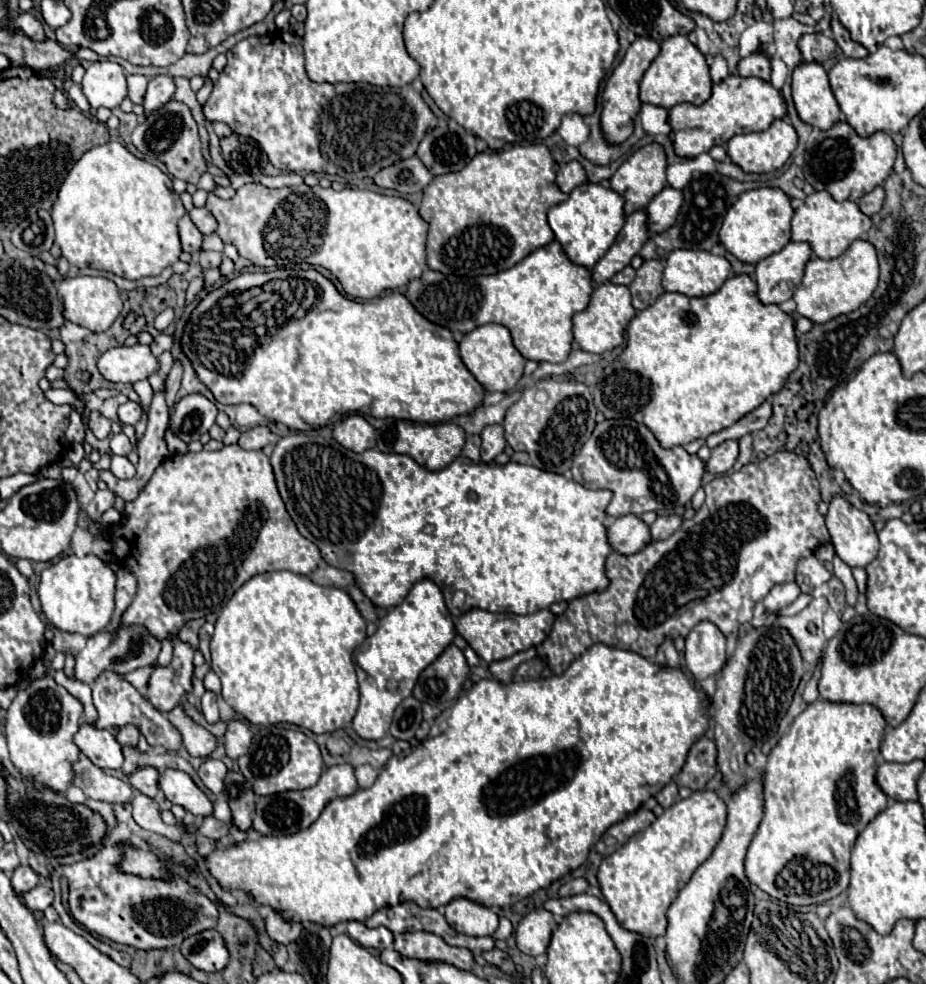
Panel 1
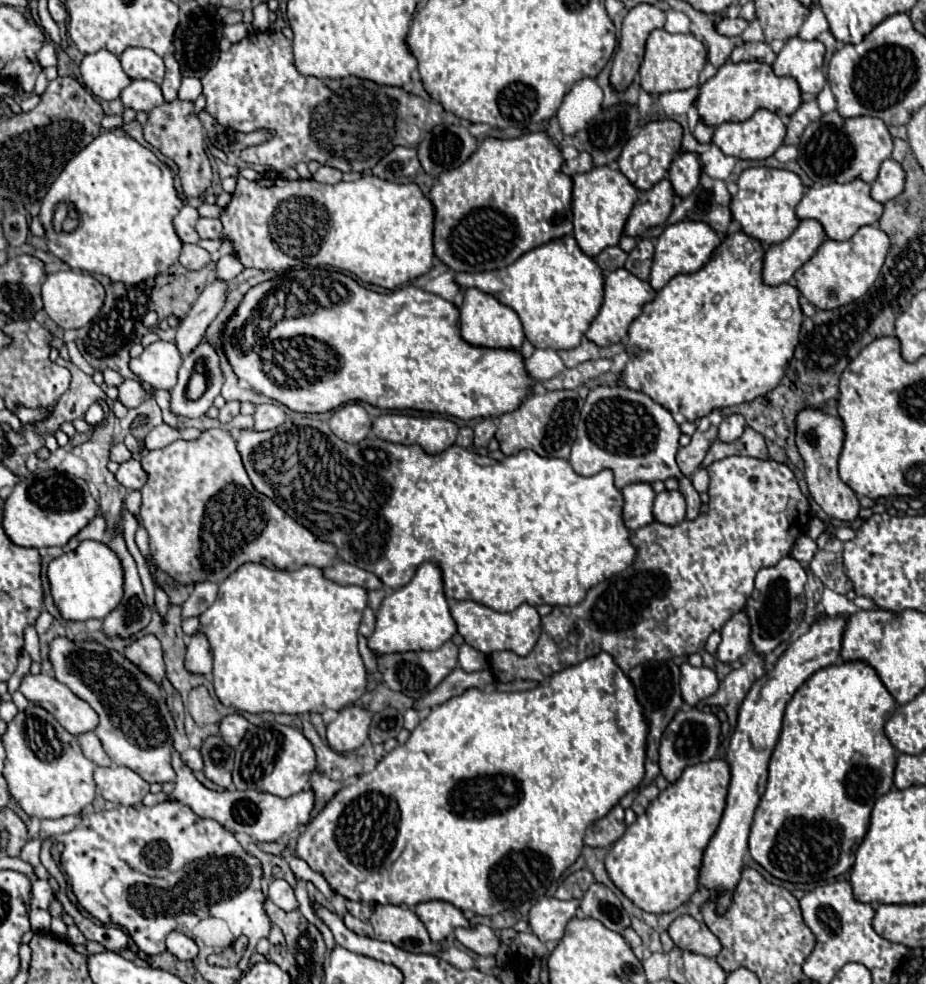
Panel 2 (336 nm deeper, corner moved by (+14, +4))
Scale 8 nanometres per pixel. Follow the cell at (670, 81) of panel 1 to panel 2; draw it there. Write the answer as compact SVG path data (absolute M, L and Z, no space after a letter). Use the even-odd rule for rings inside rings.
M654 29L646 41L646 55L640 67L640 87L652 95L678 91L698 85L698 77L706 65L706 49L692 33L668 33L664 29Z

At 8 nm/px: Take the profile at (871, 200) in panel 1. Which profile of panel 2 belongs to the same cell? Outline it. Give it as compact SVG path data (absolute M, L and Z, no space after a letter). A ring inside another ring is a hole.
M886 159L880 167L876 181L872 183L870 197L878 203L886 203L886 201L894 199L896 195L900 195L902 189L904 189L904 171L902 171L900 163Z

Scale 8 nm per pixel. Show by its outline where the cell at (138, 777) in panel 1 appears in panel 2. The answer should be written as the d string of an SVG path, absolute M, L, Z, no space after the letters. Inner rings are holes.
M86 733L86 735L80 735L80 747L84 751L84 755L94 761L96 765L100 767L112 767L112 759L106 755L100 739L94 735L94 733Z

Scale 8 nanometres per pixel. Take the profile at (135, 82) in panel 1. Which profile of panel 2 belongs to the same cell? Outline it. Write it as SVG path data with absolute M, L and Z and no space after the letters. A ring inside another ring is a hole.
M132 81L120 93L120 99L124 107L130 107L134 111L150 111L150 107L158 107L158 103L164 103L160 87L150 81Z

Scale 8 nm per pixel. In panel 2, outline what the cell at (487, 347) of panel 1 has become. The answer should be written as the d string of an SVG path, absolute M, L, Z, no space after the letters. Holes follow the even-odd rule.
M468 289L464 293L464 303L460 307L460 333L466 343L486 349L520 349L524 343L524 331L518 315L510 307L498 303L492 295L478 289Z

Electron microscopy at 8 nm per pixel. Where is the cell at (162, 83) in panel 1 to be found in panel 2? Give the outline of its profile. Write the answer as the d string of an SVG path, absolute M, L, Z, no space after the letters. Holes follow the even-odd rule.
M130 47L130 51L124 51L120 55L120 63L130 79L148 79L154 81L156 85L162 83L164 61L150 49Z

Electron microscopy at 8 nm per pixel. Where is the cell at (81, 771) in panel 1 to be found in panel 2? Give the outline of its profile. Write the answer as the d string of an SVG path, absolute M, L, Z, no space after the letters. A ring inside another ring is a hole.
M96 767L94 781L98 793L116 805L136 805L144 799L150 785L128 767Z

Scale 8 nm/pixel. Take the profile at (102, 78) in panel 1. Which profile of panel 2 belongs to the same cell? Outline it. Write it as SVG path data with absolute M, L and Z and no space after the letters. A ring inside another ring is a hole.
M102 49L92 55L84 55L80 63L80 75L84 85L100 99L112 101L120 95L120 91L130 83L130 77L122 71L120 59Z

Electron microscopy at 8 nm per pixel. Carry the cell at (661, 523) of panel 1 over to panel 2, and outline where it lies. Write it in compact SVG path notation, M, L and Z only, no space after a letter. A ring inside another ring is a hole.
M662 491L654 499L654 519L664 525L678 525L686 519L686 503L680 491Z

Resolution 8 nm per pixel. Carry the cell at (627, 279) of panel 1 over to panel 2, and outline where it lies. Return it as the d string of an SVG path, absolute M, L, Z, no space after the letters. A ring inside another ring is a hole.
M614 245L614 247L604 249L604 251L596 257L596 263L600 265L602 273L604 273L604 275L608 275L610 271L616 271L616 269L624 267L626 257L628 257L628 255L626 255L618 245Z

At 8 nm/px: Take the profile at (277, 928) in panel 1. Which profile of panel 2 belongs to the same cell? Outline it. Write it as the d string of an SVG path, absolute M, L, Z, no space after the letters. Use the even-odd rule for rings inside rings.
M276 879L276 881L270 883L268 897L270 897L282 911L294 911L294 909L298 907L296 897L294 897L294 889L292 889L284 879Z

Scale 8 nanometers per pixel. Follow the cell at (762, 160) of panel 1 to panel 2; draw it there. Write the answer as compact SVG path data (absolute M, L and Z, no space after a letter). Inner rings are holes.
M758 109L742 123L722 123L714 129L712 141L726 153L738 159L762 161L782 145L786 127L782 119L768 111Z

